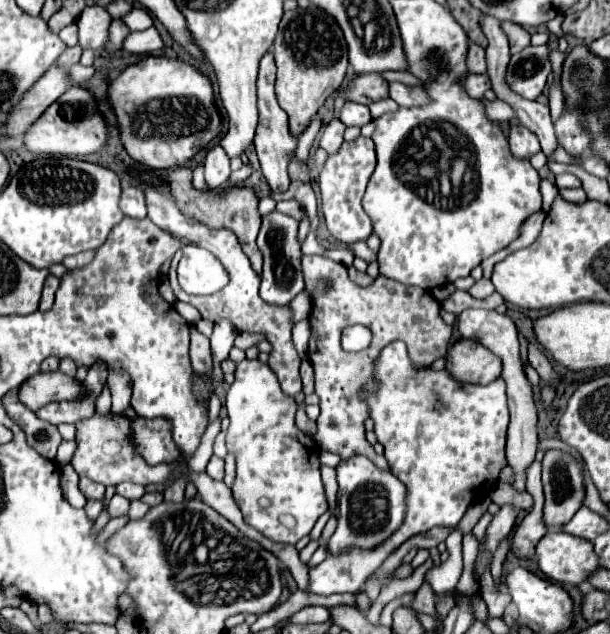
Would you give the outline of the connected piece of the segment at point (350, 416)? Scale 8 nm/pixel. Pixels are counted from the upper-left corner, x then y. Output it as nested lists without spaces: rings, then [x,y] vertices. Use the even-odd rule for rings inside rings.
[[[304,256],[302,272],[306,288],[312,292],[312,336],[308,360],[312,356],[312,366],[316,372],[316,394],[320,398],[316,442],[322,450],[334,452],[342,460],[354,454],[364,454],[378,468],[388,468],[386,458],[378,456],[364,436],[364,420],[370,414],[368,404],[364,404],[364,398],[360,396],[360,390],[372,384],[372,378],[368,378],[368,364],[374,364],[382,348],[388,346],[392,340],[402,340],[408,346],[408,356],[412,356],[412,364],[416,364],[416,368],[426,368],[434,360],[444,358],[450,344],[452,326],[442,322],[438,314],[438,300],[422,288],[408,288],[404,284],[396,284],[396,280],[384,280],[384,276],[376,278],[372,286],[362,288],[350,282],[344,264],[338,264],[324,256]],[[326,278],[330,278],[330,284],[326,284]],[[354,324],[362,324],[372,332],[372,350],[342,350],[342,330]]]

